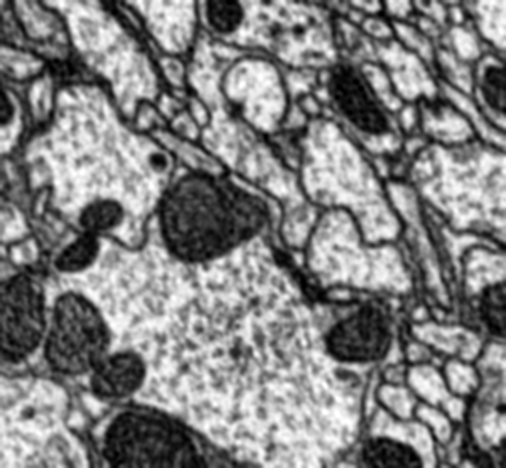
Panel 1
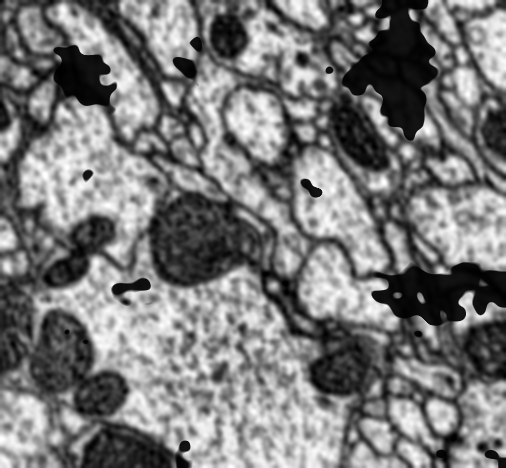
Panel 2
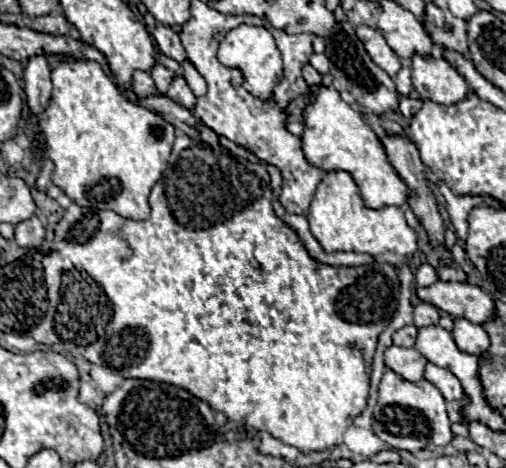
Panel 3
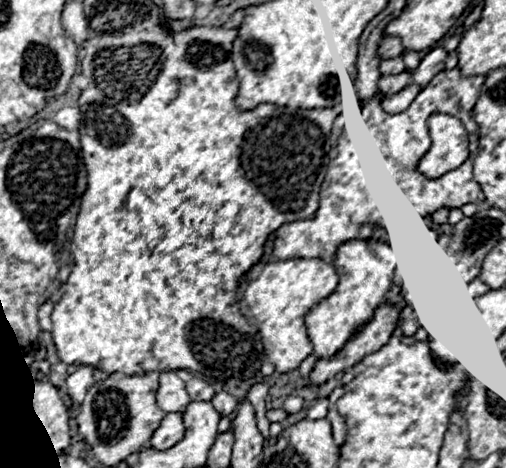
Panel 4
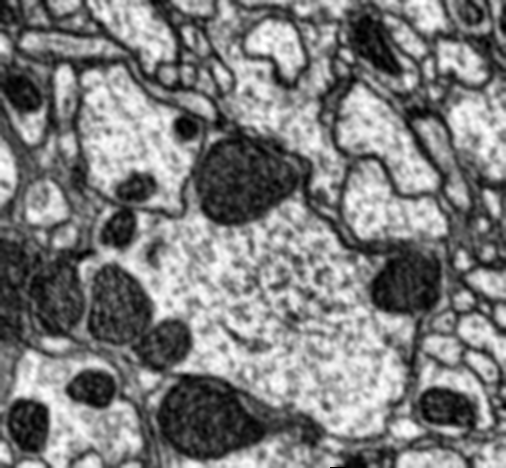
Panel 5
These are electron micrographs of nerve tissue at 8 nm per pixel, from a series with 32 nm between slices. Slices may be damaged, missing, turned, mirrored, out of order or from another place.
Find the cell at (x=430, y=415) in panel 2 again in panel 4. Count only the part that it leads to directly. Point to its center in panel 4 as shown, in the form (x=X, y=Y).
(x=219, y=454)

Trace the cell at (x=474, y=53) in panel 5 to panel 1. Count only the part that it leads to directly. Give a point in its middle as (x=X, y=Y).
(x=445, y=125)

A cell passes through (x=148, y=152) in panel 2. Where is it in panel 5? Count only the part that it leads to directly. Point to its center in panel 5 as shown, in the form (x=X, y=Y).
(x=168, y=76)

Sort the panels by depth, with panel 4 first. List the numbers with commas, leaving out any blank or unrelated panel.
4, 5, 3, 1, 2

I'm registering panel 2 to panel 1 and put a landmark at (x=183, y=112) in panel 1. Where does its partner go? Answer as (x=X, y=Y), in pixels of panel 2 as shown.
(x=182, y=134)

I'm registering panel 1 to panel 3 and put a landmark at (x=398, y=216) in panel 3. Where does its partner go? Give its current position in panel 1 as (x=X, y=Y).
(x=396, y=253)

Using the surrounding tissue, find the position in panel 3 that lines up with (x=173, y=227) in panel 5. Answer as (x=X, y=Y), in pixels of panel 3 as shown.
(x=140, y=230)

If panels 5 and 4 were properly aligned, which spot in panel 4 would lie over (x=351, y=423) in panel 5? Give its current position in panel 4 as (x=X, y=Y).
(x=68, y=326)

